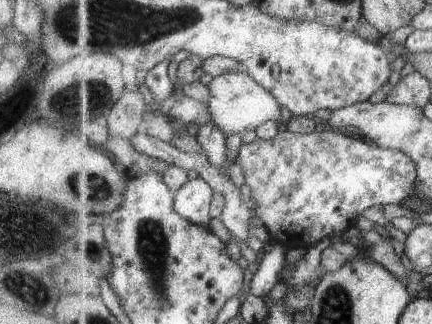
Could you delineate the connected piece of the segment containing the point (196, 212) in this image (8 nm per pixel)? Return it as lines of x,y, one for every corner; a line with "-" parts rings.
201,177
190,180
176,198
176,210
185,218
209,226
212,216
212,200
215,190

